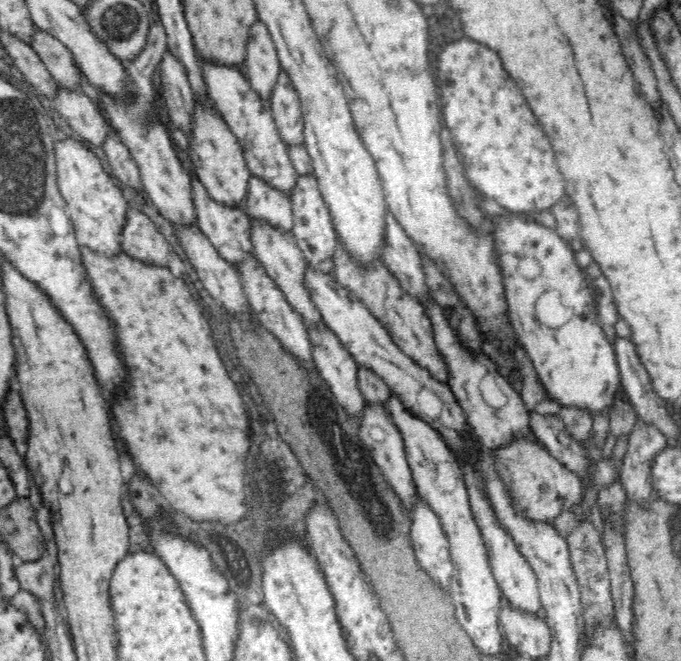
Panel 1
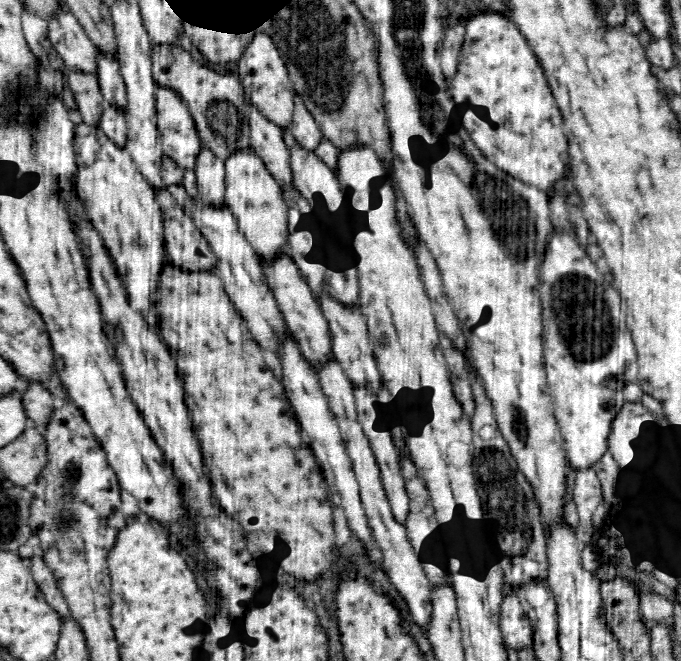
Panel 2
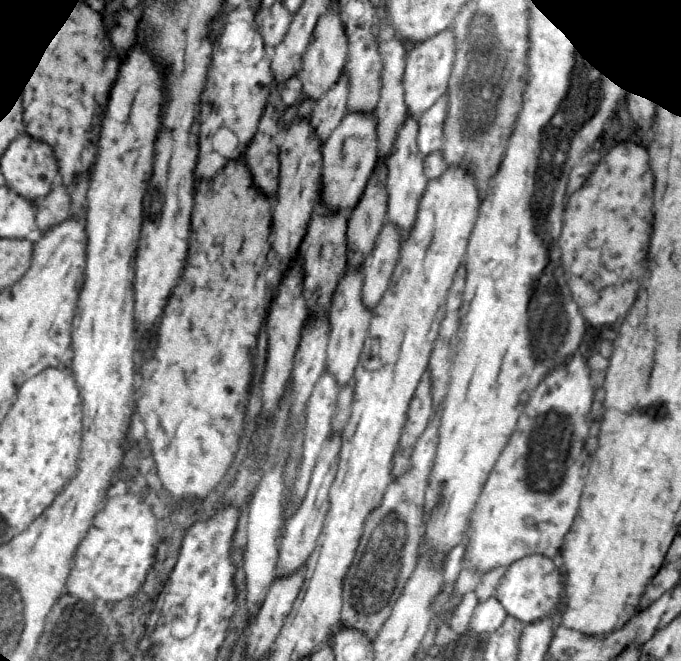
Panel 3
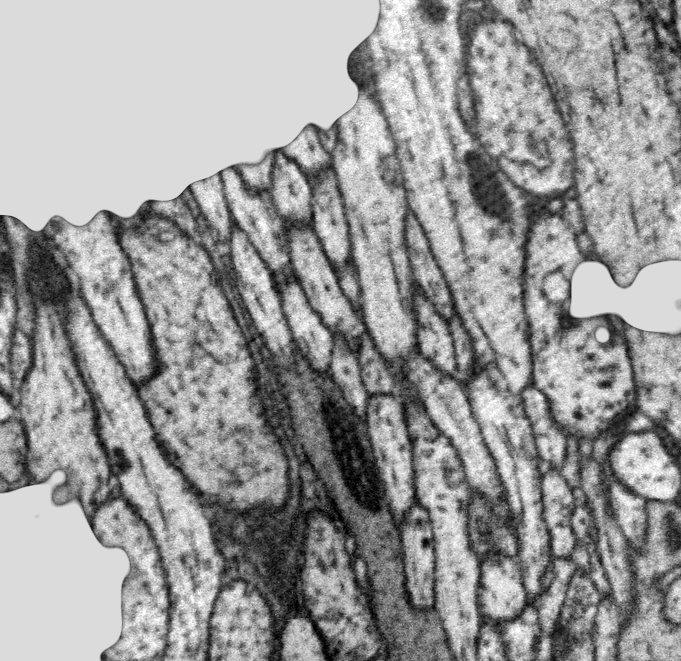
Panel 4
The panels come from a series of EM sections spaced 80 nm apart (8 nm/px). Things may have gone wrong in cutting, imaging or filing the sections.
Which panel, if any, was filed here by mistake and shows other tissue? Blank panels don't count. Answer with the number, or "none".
none

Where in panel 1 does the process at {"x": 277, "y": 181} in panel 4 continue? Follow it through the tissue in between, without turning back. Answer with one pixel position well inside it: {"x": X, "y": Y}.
{"x": 265, "y": 200}

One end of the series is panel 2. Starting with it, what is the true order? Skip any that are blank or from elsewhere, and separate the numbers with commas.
2, 3, 4, 1

